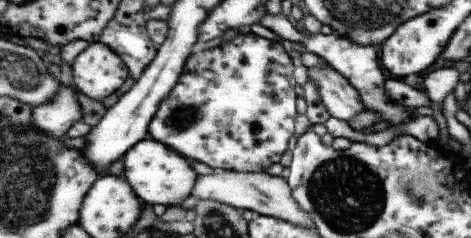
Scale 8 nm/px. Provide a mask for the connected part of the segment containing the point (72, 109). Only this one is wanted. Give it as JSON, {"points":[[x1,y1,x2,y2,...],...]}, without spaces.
{"points":[[60,85,60,91,52,97,52,101,32,108,32,121,29,125,40,129,42,133,64,139,67,131,82,120,82,108,78,103,78,95,72,87]]}

